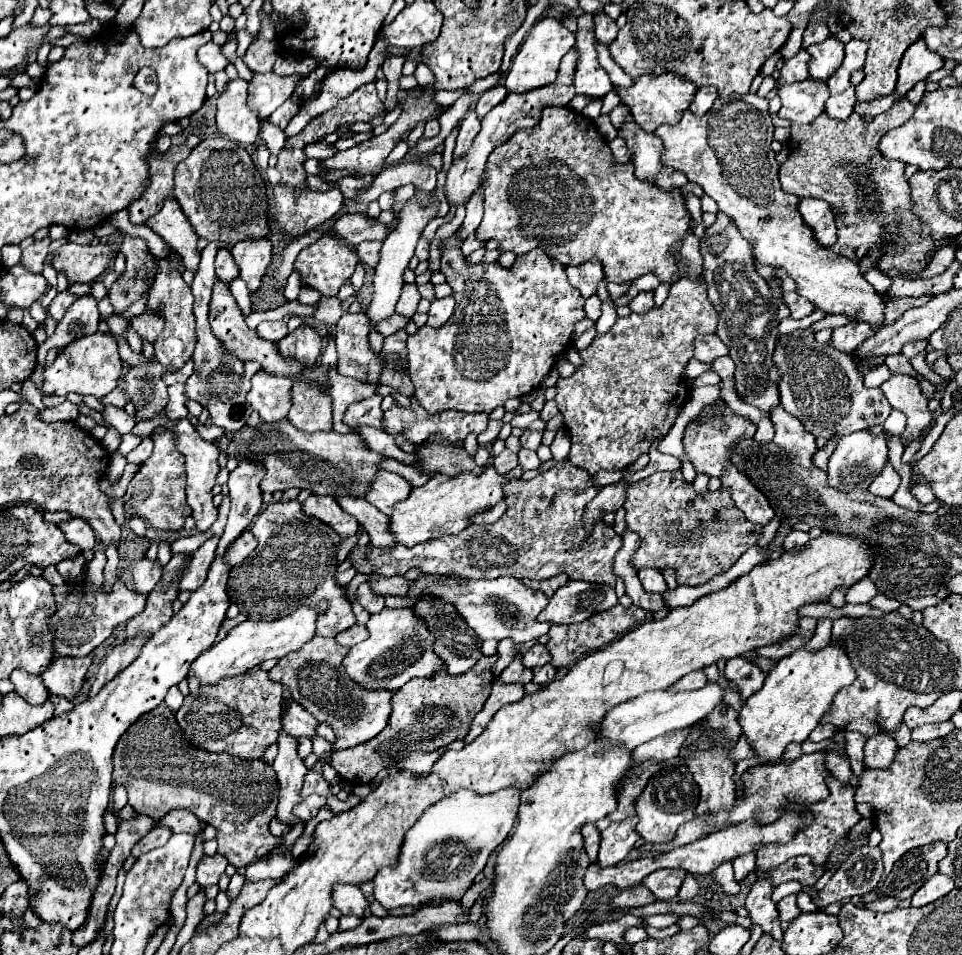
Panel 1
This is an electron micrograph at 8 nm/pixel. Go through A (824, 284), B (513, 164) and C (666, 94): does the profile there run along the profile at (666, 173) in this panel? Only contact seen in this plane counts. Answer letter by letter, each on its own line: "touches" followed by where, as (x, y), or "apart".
A: touches (664, 164)
B: touches (650, 182)
C: touches (639, 125)

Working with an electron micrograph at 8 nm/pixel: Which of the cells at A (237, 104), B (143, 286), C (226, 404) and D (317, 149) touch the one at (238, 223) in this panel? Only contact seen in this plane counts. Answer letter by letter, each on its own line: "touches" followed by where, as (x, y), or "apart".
A: touches (232, 141)
B: apart
C: touches (216, 241)
D: apart

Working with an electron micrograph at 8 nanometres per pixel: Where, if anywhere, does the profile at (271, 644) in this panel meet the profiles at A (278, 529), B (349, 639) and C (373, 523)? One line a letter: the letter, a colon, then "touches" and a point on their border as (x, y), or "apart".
A: touches (292, 612)
B: apart
C: apart

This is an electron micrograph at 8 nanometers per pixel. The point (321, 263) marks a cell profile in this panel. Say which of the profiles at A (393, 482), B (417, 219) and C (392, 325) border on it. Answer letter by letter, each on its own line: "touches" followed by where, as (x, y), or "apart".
A: apart
B: apart
C: apart

